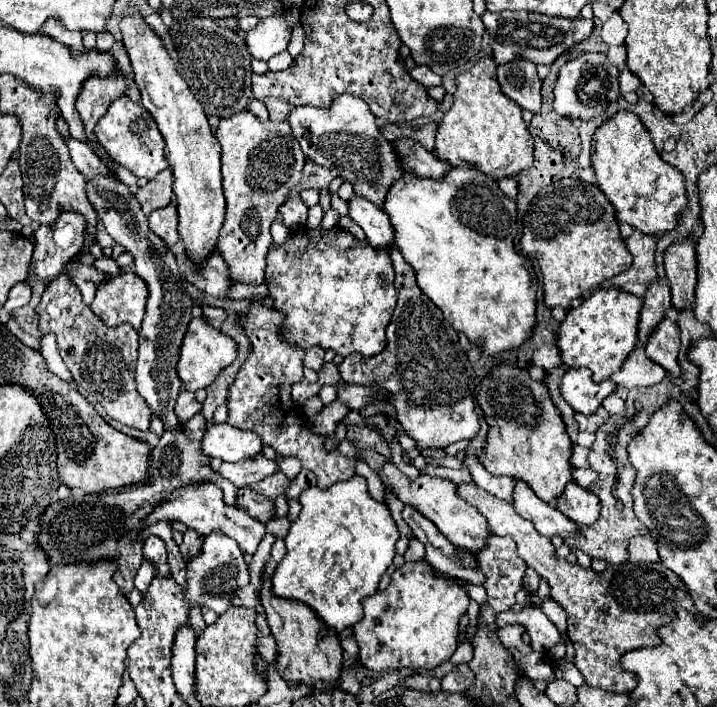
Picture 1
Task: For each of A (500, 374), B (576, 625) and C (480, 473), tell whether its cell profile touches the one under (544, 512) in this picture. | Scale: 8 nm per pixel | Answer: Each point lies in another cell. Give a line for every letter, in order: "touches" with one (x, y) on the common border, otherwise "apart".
A: touches (534, 491)
B: touches (530, 521)
C: touches (513, 491)

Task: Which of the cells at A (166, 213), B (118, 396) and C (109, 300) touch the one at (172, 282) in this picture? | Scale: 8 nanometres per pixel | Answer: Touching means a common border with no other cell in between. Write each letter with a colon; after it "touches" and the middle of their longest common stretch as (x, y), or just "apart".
A: touches (156, 234)
B: touches (135, 378)
C: touches (146, 298)

